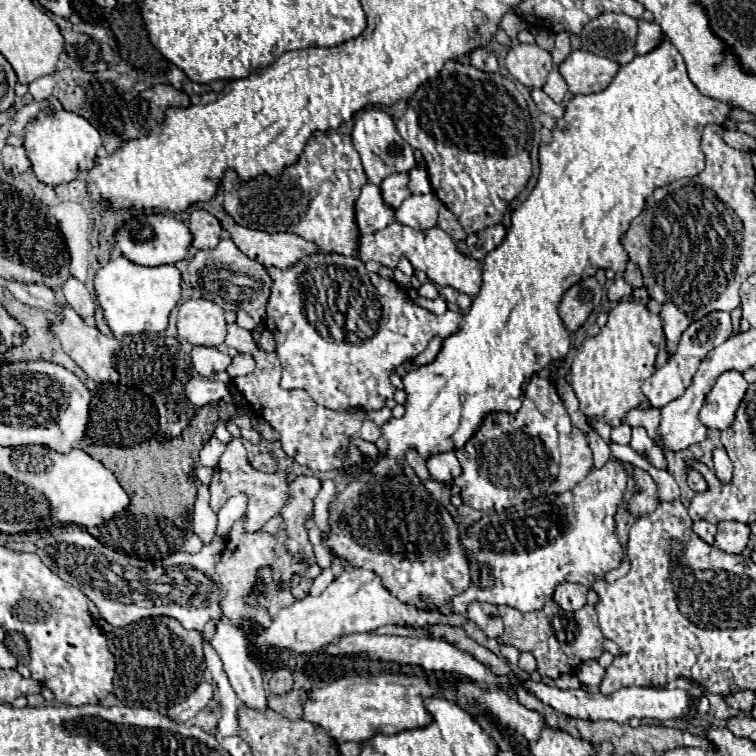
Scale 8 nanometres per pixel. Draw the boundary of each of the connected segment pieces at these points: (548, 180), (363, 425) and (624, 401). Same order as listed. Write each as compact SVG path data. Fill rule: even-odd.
M662 37L660 45L656 49L652 49L650 53L646 55L636 55L630 63L622 65L616 73L616 77L612 79L612 83L600 91L600 93L594 93L594 95L574 95L572 101L566 105L566 113L562 119L556 121L556 129L552 131L554 139L550 145L542 145L540 147L540 175L538 175L538 183L534 187L534 191L528 195L528 199L512 213L512 227L508 229L508 235L506 239L502 241L500 247L496 247L492 253L486 255L484 259L484 265L482 265L482 275L484 275L484 283L482 283L482 289L480 293L472 299L472 307L470 311L462 317L462 325L460 325L460 331L450 335L448 339L444 339L444 345L442 345L442 351L438 353L436 361L430 363L430 365L422 365L414 371L410 371L408 375L404 375L404 391L406 391L406 415L400 417L400 419L390 419L388 423L382 425L382 437L388 441L388 451L384 451L378 459L378 463L368 469L370 473L382 477L382 475L394 475L400 471L400 461L404 459L404 451L414 447L424 459L432 453L442 453L442 451L454 451L454 449L460 449L464 447L464 443L474 435L474 431L480 427L480 421L486 413L490 411L506 411L506 413L516 413L522 405L522 399L518 399L530 377L538 371L542 371L544 367L548 367L550 363L554 363L556 359L564 359L568 349L570 349L570 335L558 315L558 305L560 305L560 299L564 295L564 291L568 287L572 287L574 283L578 283L580 279L586 279L590 275L594 275L598 269L614 269L614 271L624 271L626 269L626 263L628 263L628 253L624 251L624 247L620 245L620 239L622 235L626 233L630 221L634 217L638 217L644 209L644 201L648 195L652 195L654 189L658 187L664 187L664 185L670 185L672 181L676 179L682 179L682 177L694 177L698 175L702 169L704 169L704 153L700 149L700 137L702 137L702 131L706 125L720 125L724 123L724 119L732 113L732 105L728 103L720 103L712 97L706 97L702 95L688 79L688 71L686 71L686 65L684 65L684 59L682 55L676 51L676 47L668 41L668 37Z
M228 325L228 335L224 343L218 347L222 353L234 355L252 355L256 361L256 371L244 377L236 377L236 389L244 395L244 399L254 407L254 411L268 421L278 433L282 449L288 457L298 461L300 465L312 471L342 471L350 467L358 467L364 461L364 453L350 441L352 437L360 437L364 441L380 439L380 425L376 425L366 411L332 411L322 407L310 399L310 395L302 389L280 389L280 361L278 355L260 349L250 331L240 325Z
M620 301L610 313L608 323L596 337L590 337L578 347L572 367L570 383L580 401L580 409L586 417L606 417L616 427L622 423L626 411L640 407L646 397L640 387L656 371L658 345L664 339L662 319L636 301Z

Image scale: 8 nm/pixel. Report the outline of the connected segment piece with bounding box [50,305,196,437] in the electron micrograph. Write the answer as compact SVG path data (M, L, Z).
M62 305L62 319L50 325L50 331L58 337L64 353L96 383L124 383L144 389L158 407L160 413L160 435L178 437L188 421L194 417L196 407L182 395L184 379L190 377L190 365L184 361L180 343L174 337L164 335L134 335L126 343L102 335L96 327L90 327L82 317L70 307Z

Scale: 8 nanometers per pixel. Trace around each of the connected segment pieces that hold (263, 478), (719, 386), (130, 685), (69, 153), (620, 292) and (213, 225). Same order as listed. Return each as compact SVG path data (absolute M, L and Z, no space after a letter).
M232 439L226 445L226 451L222 453L218 467L214 469L214 477L210 483L210 507L212 507L212 511L218 511L232 495L246 493L250 497L248 509L246 509L246 529L258 531L270 517L274 517L288 503L288 485L290 485L290 479L288 479L286 471L272 473L272 475L256 471L246 459L246 449L244 449L242 441Z
M740 371L722 373L700 409L700 421L708 429L728 429L734 421L734 413L740 401L744 399L746 389L748 383Z
M146 617L130 623L122 629L112 629L114 633L114 657L116 657L116 677L114 695L120 703L128 707L148 707L164 711L174 703L186 699L204 677L204 653L202 637L198 631L184 629L172 617Z
M58 111L44 119L34 119L26 125L24 149L32 163L34 175L46 185L56 187L62 183L70 183L78 177L80 171L90 171L100 145L100 133L84 117L70 111Z
M616 275L614 277L614 283L608 287L608 299L610 301L620 301L624 297L630 297L632 295L632 287L628 287L624 281L622 281L622 275Z
M194 209L188 217L188 229L192 231L194 249L210 249L220 241L220 221L204 209Z

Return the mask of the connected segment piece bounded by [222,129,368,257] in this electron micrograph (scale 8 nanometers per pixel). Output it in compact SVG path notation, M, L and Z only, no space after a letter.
M336 129L326 133L316 131L308 139L298 163L286 167L280 179L270 179L270 175L264 173L250 181L242 181L234 169L228 169L222 177L224 209L238 225L266 233L292 231L302 239L316 243L326 253L354 257L358 255L360 239L354 203L366 183L368 179L360 155L352 145L352 137L342 135Z

